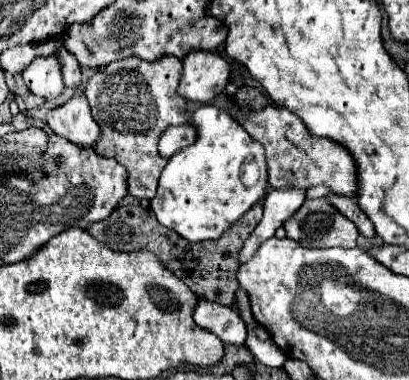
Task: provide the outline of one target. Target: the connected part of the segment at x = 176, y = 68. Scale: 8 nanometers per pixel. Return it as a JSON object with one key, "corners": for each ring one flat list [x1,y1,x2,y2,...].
{"corners":[[163,56,155,62,127,58,99,68,87,82,85,94,93,110,93,118,101,128,101,138,93,144,99,156,115,158,127,170,127,190,135,198,153,198,157,182,167,160,159,156,159,136,169,126,189,122,189,108,183,98,177,98,177,82,181,78,181,60]]}

